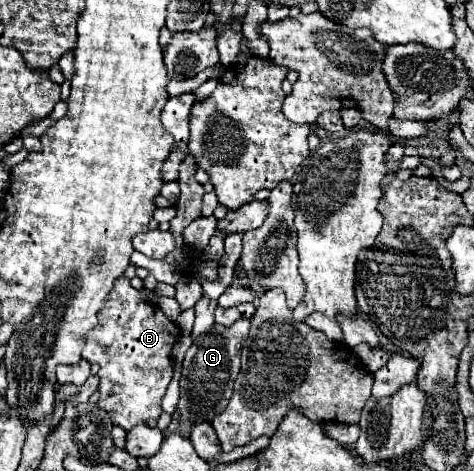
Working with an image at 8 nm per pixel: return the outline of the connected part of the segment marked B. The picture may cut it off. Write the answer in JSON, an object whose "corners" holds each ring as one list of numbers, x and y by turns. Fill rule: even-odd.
{"corners":[[122,274,106,298,106,306,98,312,98,326,84,336,82,356,100,366,100,400,98,404,110,414,112,422,130,430,138,422,156,426,162,414,162,398,172,380,172,346,181,331,166,318,158,306,144,300],[126,298,128,314,110,314,110,300]]}

